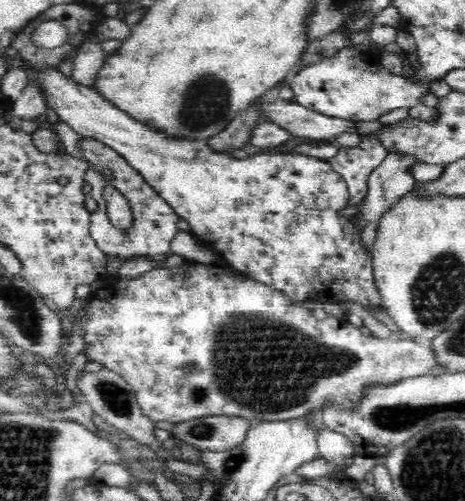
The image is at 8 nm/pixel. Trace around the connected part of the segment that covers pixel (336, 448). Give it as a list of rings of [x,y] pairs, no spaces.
[[[313,410],[312,413],[307,414],[304,418],[308,423],[311,423],[312,427],[316,428],[316,431],[319,431],[319,434],[316,435],[316,442],[320,458],[333,460],[339,470],[339,475],[342,475],[347,469],[345,458],[354,457],[351,441],[345,435],[329,429],[323,423],[322,412],[319,410]]]

